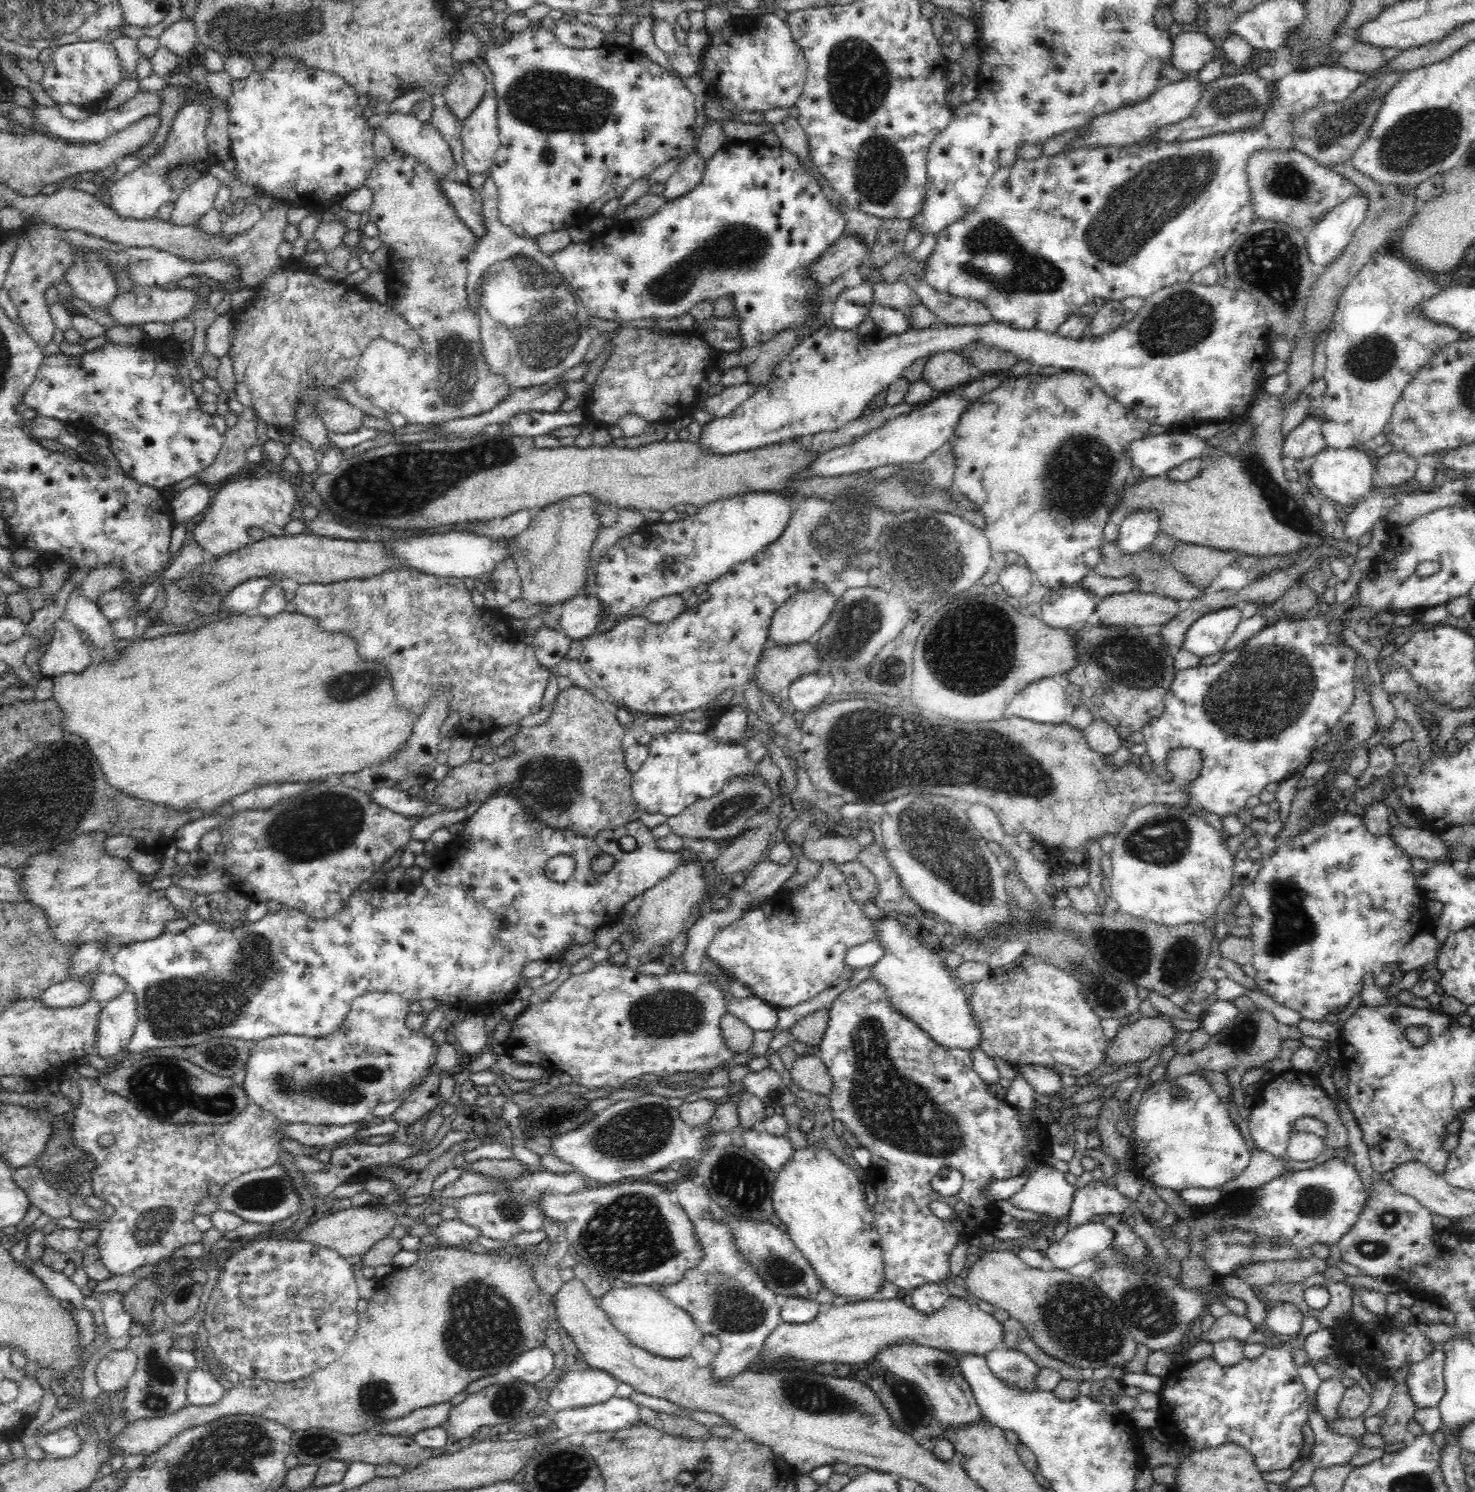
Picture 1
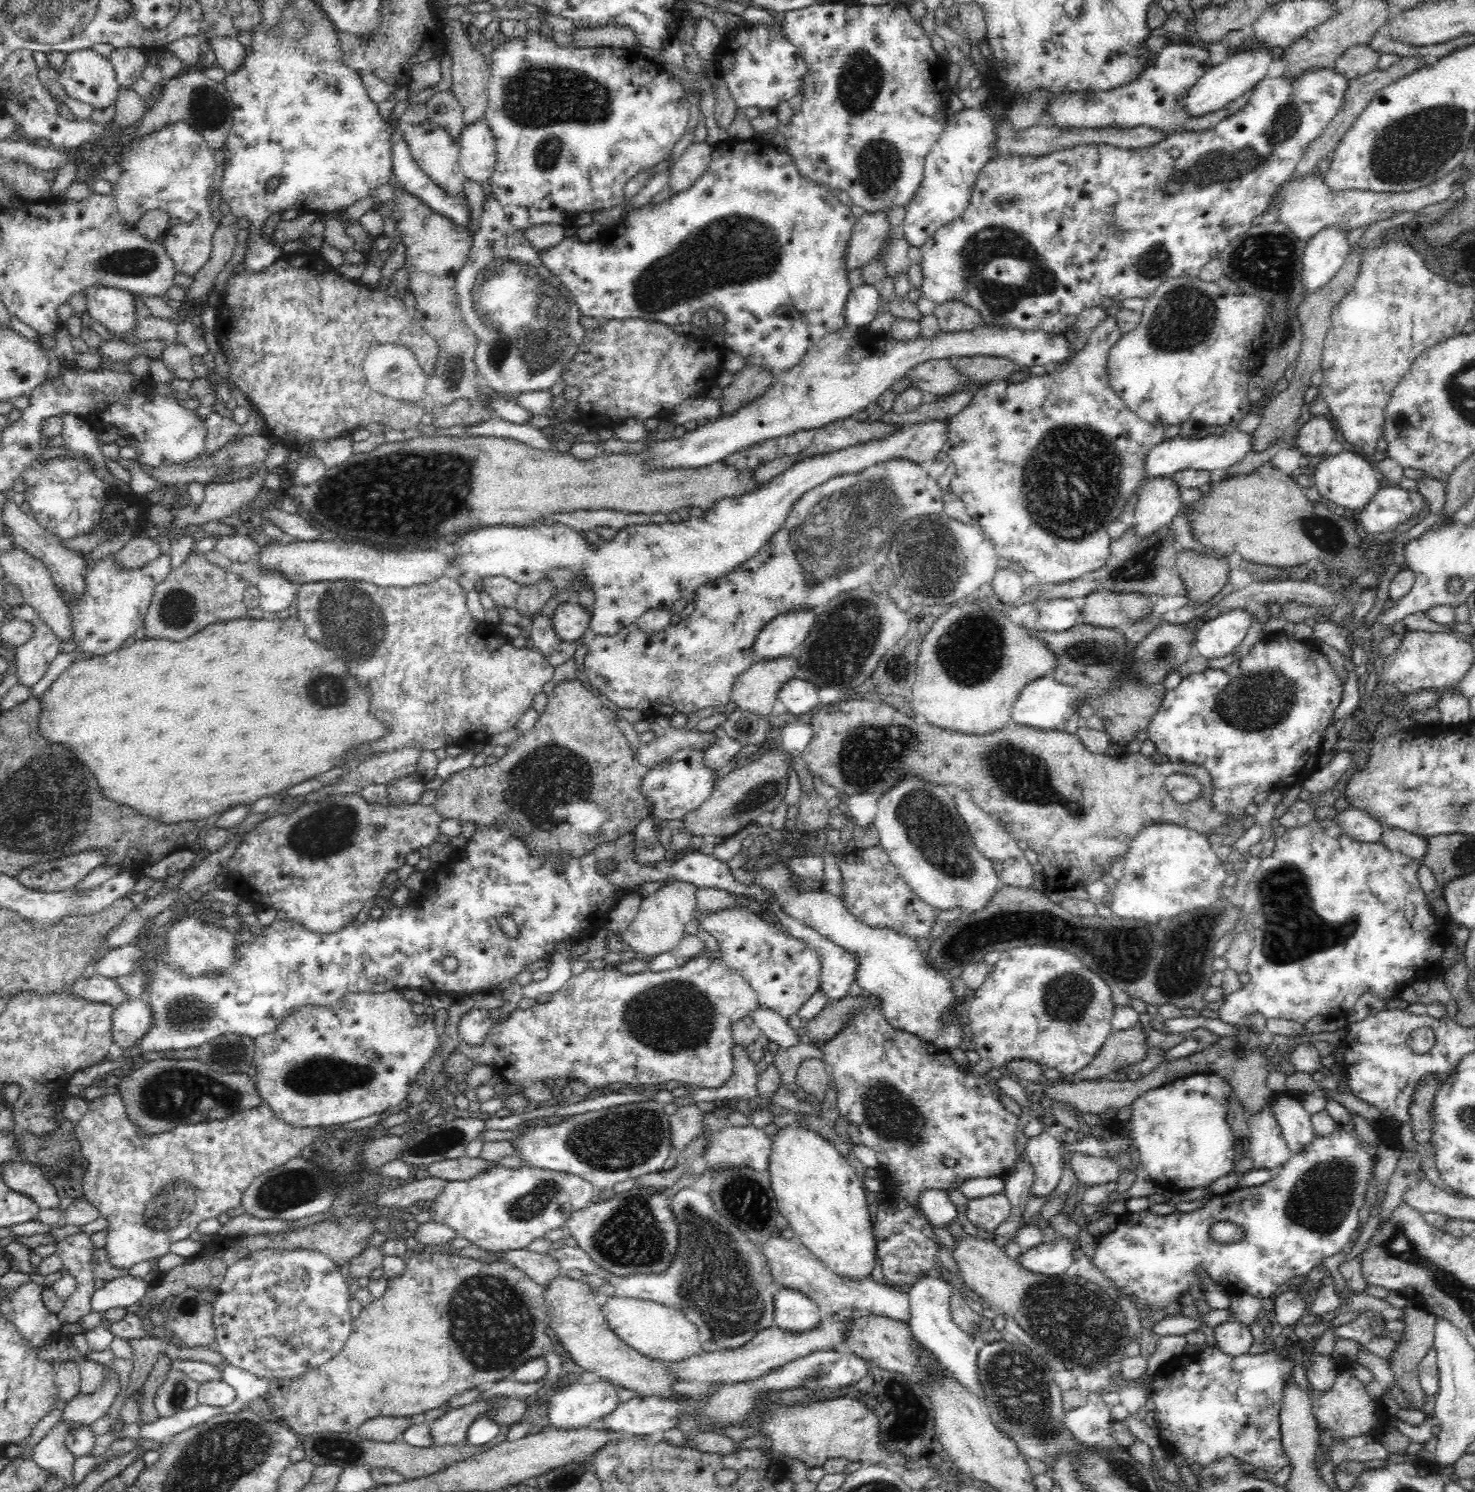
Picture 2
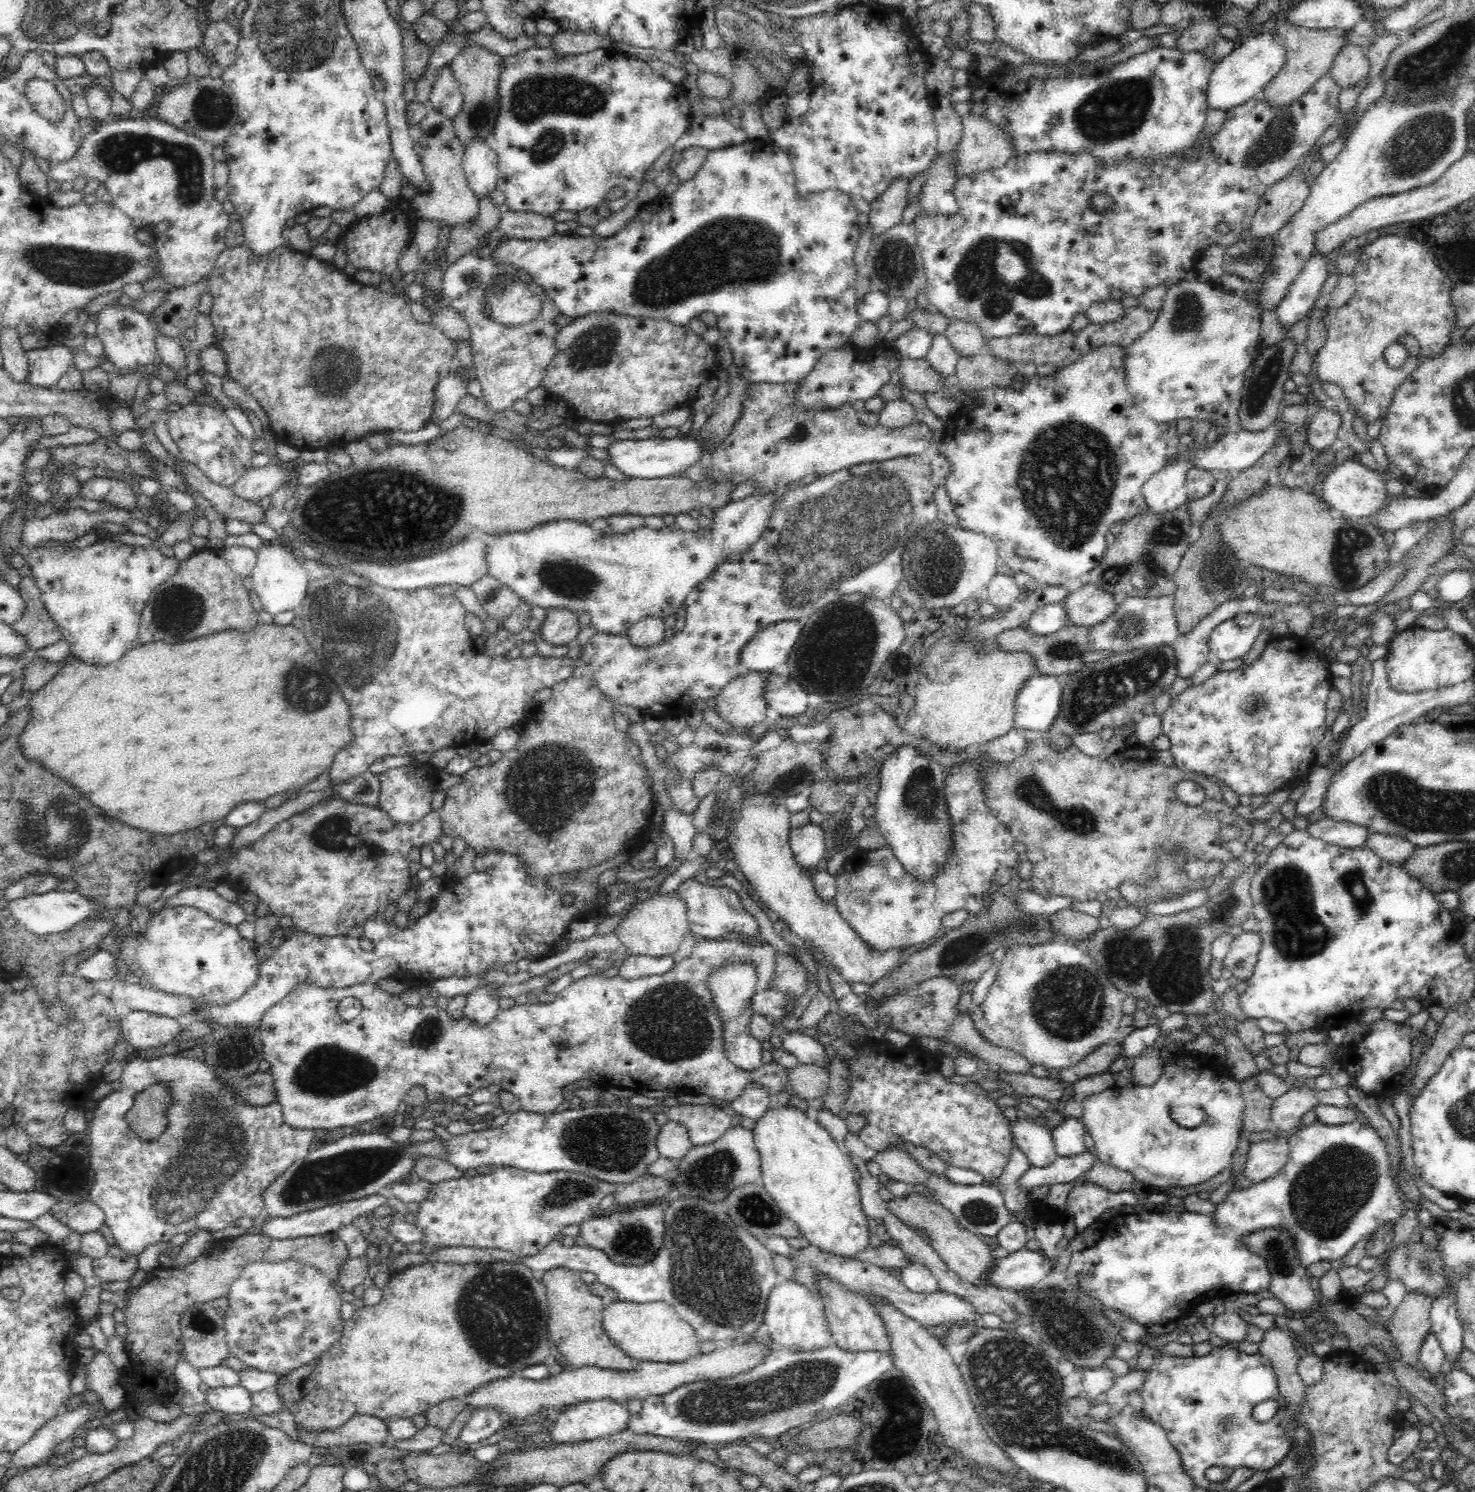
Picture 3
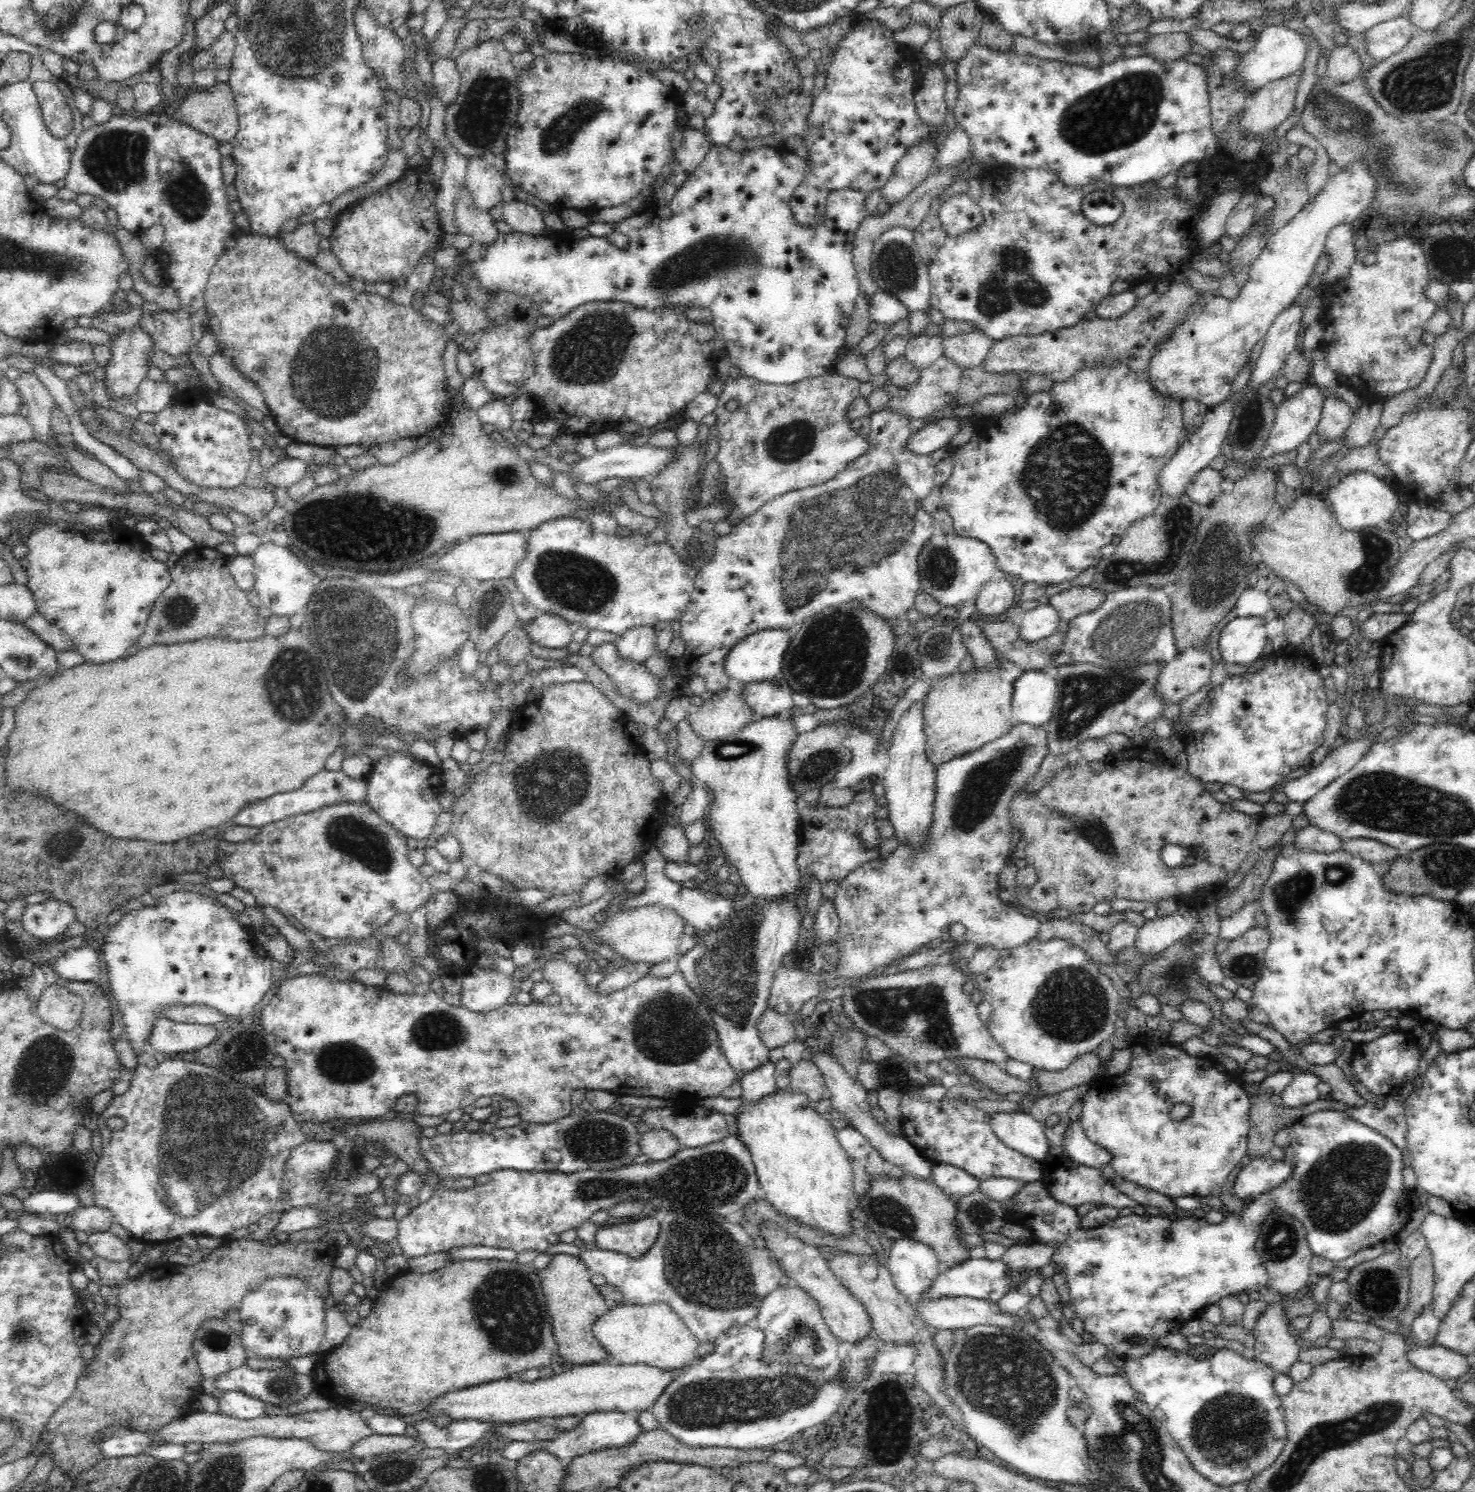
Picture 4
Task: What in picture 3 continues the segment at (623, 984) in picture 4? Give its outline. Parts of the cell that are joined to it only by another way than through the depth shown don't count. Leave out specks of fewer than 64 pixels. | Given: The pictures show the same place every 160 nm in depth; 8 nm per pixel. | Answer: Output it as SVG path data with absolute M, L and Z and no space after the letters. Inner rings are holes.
M632 955L622 961L618 968L618 976L622 979L635 979L650 975L661 975L674 967L674 957L650 957L648 955Z

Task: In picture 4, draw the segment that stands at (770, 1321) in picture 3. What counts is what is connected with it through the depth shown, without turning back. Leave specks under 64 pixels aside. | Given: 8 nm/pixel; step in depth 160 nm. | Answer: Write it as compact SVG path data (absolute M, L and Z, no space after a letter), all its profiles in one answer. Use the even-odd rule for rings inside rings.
M793 1285L779 1287L762 1300L754 1319L764 1334L761 1360L764 1365L810 1365L820 1370L838 1362L839 1343L826 1325L819 1305L804 1291Z

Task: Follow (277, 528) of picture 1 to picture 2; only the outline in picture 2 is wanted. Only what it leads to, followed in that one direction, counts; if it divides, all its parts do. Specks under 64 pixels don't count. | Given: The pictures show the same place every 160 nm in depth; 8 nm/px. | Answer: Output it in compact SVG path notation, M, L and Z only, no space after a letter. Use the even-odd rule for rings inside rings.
M240 532L234 535L216 537L215 550L228 559L228 562L256 561L261 551L261 544Z

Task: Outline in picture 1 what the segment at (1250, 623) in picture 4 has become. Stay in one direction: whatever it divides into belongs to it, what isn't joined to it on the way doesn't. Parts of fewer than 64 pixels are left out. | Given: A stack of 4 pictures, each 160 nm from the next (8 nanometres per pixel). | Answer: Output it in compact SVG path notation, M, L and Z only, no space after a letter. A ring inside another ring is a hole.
M1230 607L1195 620L1186 631L1183 648L1194 656L1210 656L1224 648L1242 621L1242 611Z

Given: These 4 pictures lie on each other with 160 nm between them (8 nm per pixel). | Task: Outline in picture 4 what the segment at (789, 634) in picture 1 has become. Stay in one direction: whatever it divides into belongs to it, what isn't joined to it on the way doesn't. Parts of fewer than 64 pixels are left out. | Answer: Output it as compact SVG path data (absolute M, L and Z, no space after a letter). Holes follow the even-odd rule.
M780 629L761 630L736 642L724 656L724 672L738 682L757 683L781 676L782 660L790 642L788 631Z

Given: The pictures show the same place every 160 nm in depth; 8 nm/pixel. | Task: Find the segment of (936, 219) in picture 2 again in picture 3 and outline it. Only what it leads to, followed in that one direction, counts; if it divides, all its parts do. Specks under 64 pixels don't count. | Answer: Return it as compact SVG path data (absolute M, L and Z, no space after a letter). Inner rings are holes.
M950 155L936 157L928 172L928 180L921 188L919 214L956 215L960 211L952 193L952 188L957 182L950 171Z

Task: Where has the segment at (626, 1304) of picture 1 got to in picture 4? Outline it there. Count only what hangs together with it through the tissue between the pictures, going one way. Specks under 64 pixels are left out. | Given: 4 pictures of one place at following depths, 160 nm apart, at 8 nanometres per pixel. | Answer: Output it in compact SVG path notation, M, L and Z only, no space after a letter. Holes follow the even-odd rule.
M662 1302L650 1304L650 1306L622 1304L615 1307L593 1324L592 1333L599 1346L602 1346L602 1349L607 1352L610 1364L616 1366L640 1363L654 1366L662 1371L674 1371L690 1365L697 1358L698 1338L694 1337L682 1318L676 1312L673 1312L670 1306Z

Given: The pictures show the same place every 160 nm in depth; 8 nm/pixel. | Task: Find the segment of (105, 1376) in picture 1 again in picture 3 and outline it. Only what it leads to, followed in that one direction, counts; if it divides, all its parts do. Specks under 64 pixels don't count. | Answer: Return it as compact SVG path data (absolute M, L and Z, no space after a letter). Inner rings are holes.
M78 1408L74 1412L61 1411L50 1422L46 1422L40 1430L24 1446L12 1453L9 1461L4 1464L8 1475L44 1464L53 1452L53 1448L70 1439L79 1426L89 1425L94 1411Z

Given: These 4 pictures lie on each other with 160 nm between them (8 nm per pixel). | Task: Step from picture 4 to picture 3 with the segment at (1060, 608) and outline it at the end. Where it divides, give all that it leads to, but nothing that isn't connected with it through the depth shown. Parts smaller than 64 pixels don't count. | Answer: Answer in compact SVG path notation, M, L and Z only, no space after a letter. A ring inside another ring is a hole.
M1086 583L1062 598L1068 624L1090 627L1106 620L1117 608L1117 600L1110 593Z

